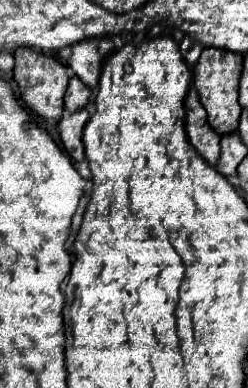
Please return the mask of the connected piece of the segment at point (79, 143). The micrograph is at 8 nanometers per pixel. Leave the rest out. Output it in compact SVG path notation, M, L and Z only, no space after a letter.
M85 109L65 115L59 121L59 131L61 131L61 141L73 161L83 161L85 159L85 147L83 147L83 127L89 119L89 113Z

